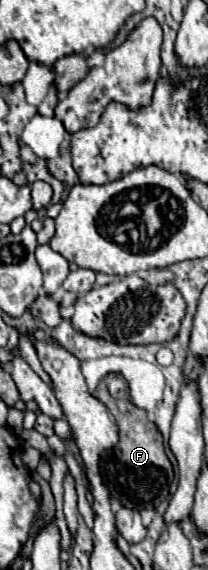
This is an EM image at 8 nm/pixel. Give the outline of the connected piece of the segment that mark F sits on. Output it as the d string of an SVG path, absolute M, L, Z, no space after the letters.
M104 379L96 391L92 393L96 399L100 399L108 411L114 415L116 423L120 423L120 441L116 447L104 451L100 455L100 477L106 483L106 487L110 489L110 499L118 501L122 507L128 509L156 509L162 501L166 501L168 493L170 493L170 485L174 481L174 471L172 471L172 463L168 461L166 453L164 453L164 443L162 443L162 435L156 429L156 425L152 421L146 423L146 411L138 409L132 405L128 393L124 393L120 399L112 397L108 391L108 381Z

